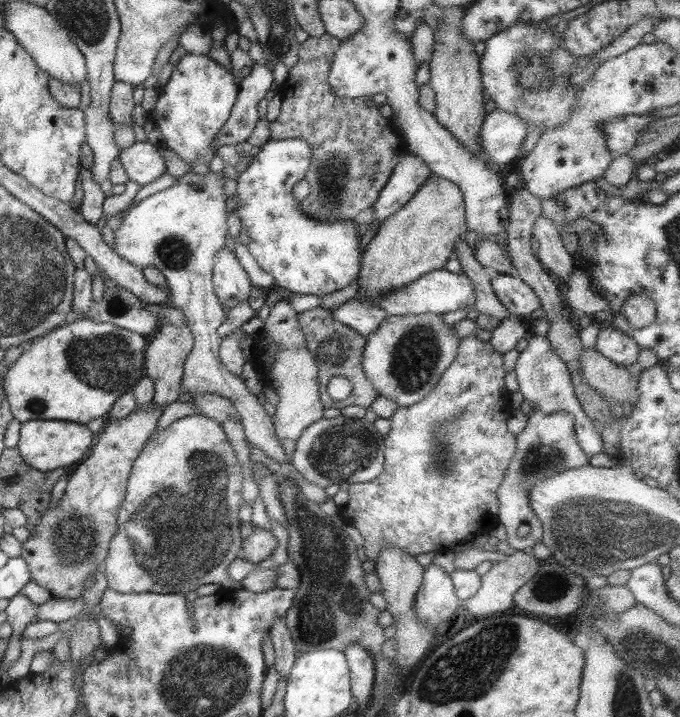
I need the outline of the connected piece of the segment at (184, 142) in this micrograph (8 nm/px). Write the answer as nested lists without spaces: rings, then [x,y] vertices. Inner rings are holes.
[[[186,52],[179,56],[171,76],[157,90],[155,108],[147,112],[146,117],[163,135],[163,146],[173,151],[189,168],[196,162],[209,165],[216,154],[212,143],[228,120],[237,96],[238,86],[231,72],[205,55]]]

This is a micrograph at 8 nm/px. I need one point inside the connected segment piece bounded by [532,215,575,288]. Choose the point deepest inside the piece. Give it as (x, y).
(551, 254)

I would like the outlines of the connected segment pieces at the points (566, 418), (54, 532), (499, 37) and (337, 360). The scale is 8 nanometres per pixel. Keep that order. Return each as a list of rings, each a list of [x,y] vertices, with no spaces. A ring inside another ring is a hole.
[[[535,410],[527,415],[526,425],[516,434],[515,452],[505,468],[503,480],[499,482],[496,492],[498,521],[505,528],[506,542],[511,548],[521,551],[541,542],[541,522],[529,506],[528,494],[531,486],[545,477],[589,464],[588,457],[577,444],[573,429],[574,418],[565,410],[557,410],[551,414]],[[519,526],[529,526],[529,532],[523,538],[519,538],[517,534]]]
[[[153,402],[135,406],[125,418],[108,419],[98,434],[97,442],[91,446],[87,457],[69,475],[61,498],[53,508],[43,510],[39,522],[34,525],[34,532],[22,542],[20,557],[29,569],[30,580],[52,594],[53,599],[73,599],[81,596],[83,580],[102,567],[109,552],[111,537],[115,535],[118,510],[125,498],[127,479],[143,444],[156,430],[157,421],[163,410],[157,410]]]
[[[515,22],[513,26],[501,28],[485,41],[485,48],[479,62],[481,89],[484,94],[495,103],[497,110],[517,114],[522,120],[528,122],[528,132],[536,127],[542,132],[552,130],[560,122],[568,118],[581,85],[572,85],[569,75],[576,72],[577,59],[579,57],[569,54],[561,40],[558,45],[549,32],[540,22]]]
[[[319,306],[297,313],[296,317],[298,327],[305,339],[305,349],[311,353],[311,357],[314,358],[315,365],[317,365],[319,401],[323,408],[341,409],[344,406],[364,406],[367,409],[369,404],[377,398],[378,393],[371,382],[368,382],[362,369],[361,360],[366,342],[365,337],[336,321],[330,310],[323,310]],[[333,376],[343,376],[351,384],[350,395],[345,400],[334,401],[327,395],[329,378],[333,378]]]

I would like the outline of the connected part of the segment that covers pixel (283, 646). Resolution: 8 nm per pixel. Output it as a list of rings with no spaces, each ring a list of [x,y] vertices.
[[[283,616],[276,618],[268,631],[275,652],[275,670],[279,677],[289,678],[291,667],[295,663],[297,650],[294,648],[290,634],[286,628],[286,621]]]

